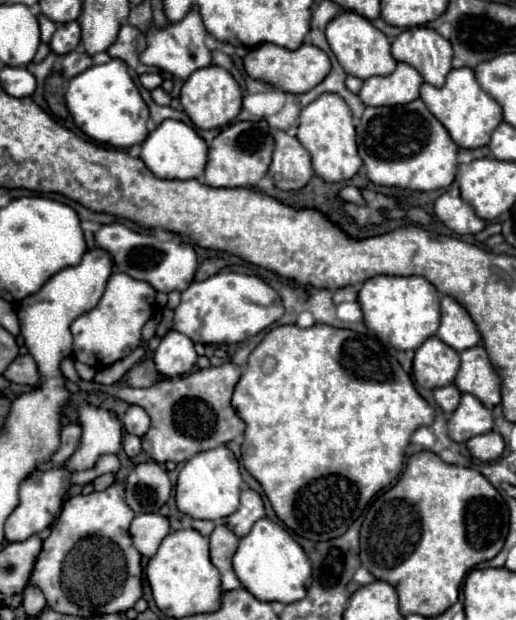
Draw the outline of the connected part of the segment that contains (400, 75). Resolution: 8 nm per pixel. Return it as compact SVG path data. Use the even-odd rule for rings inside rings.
M400 62L390 76L372 76L364 80L358 96L366 106L398 106L418 98L422 82L416 68Z

